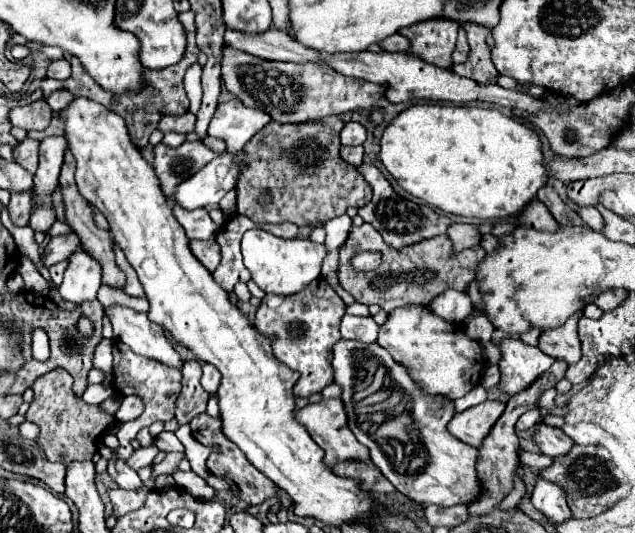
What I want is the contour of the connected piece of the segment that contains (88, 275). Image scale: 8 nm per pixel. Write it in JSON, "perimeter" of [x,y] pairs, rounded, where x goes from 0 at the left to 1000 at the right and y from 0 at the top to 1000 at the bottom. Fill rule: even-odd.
{"perimeter":[[[117,473],[101,510],[101,529],[88,544],[101,563],[132,570],[151,563],[157,533],[157,495],[135,473]]]}

